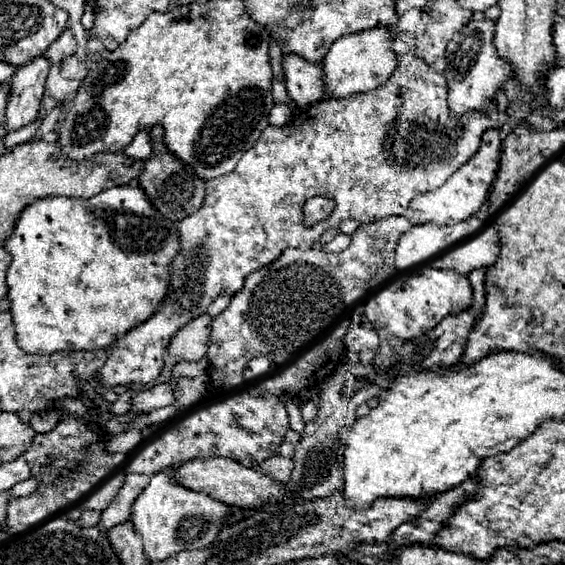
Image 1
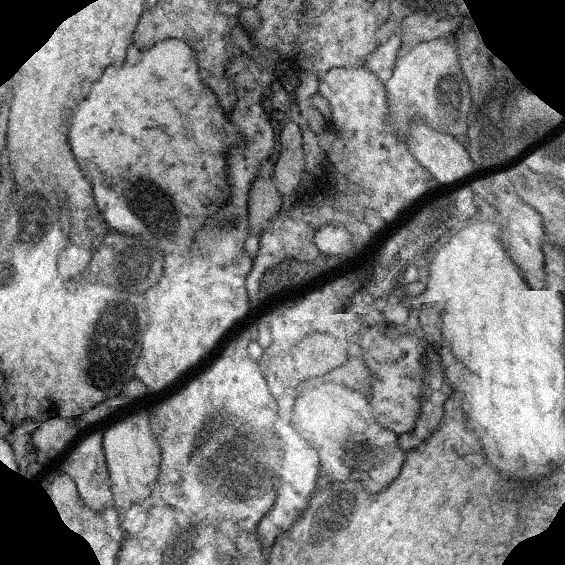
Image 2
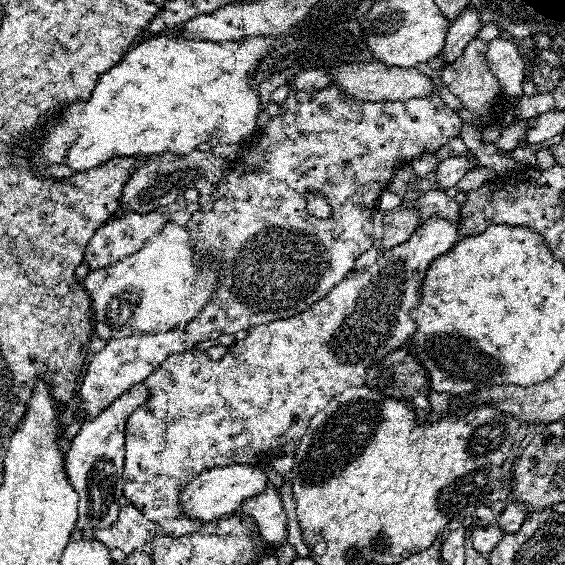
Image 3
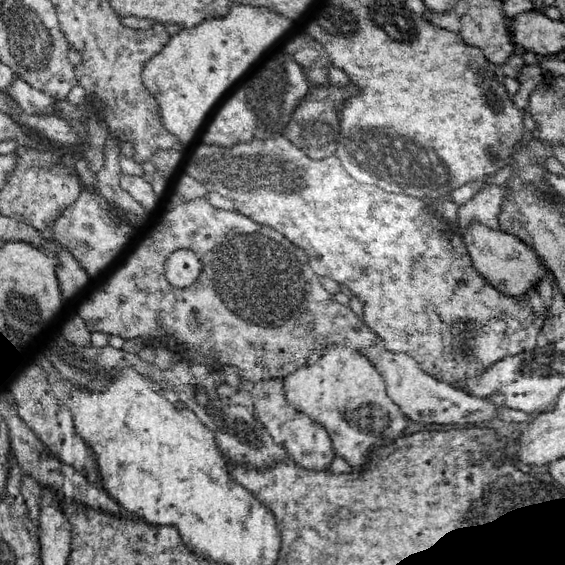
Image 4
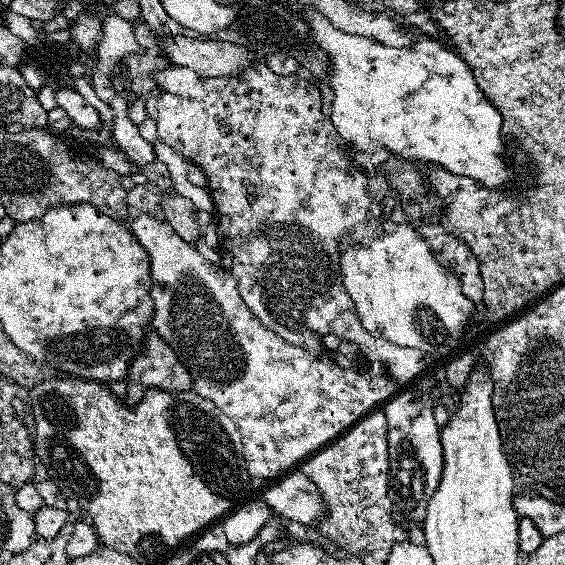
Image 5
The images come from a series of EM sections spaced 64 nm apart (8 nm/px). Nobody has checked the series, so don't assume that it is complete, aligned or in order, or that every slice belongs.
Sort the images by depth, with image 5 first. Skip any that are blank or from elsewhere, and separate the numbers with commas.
5, 3, 4, 1, 2

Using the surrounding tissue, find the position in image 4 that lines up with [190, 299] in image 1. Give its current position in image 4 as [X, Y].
[225, 177]

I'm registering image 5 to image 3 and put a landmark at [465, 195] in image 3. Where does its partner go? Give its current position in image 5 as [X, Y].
[129, 181]

